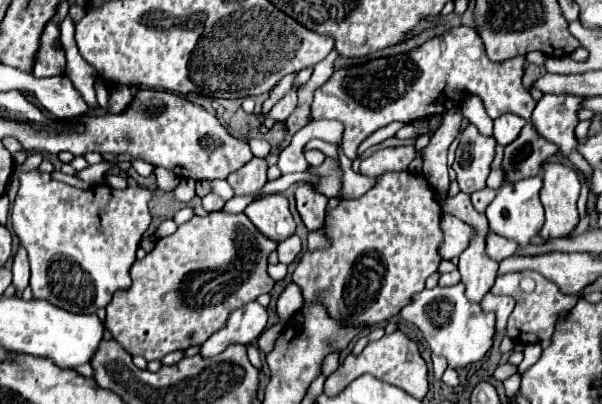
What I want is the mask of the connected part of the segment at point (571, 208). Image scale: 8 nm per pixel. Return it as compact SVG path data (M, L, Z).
M548 161L544 163L544 187L540 191L540 201L546 211L540 237L556 239L568 237L578 225L576 201L580 195L580 179L576 171L568 165Z

